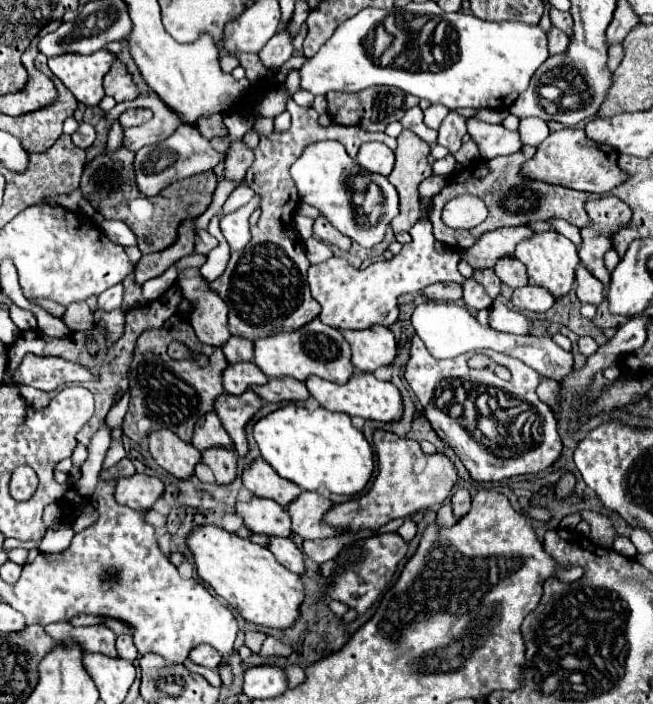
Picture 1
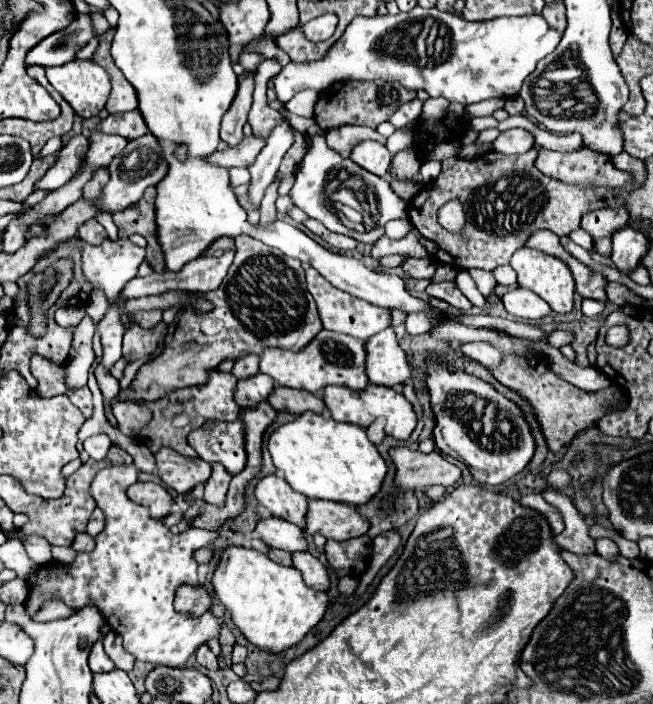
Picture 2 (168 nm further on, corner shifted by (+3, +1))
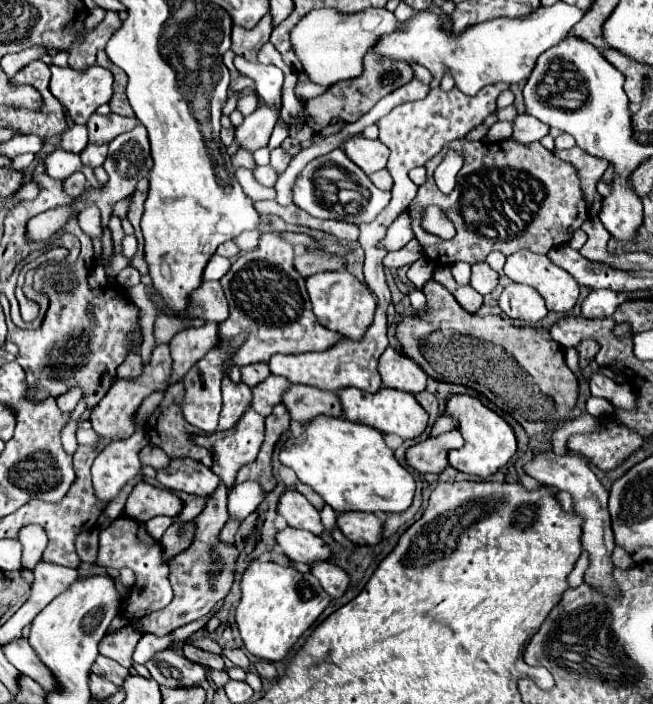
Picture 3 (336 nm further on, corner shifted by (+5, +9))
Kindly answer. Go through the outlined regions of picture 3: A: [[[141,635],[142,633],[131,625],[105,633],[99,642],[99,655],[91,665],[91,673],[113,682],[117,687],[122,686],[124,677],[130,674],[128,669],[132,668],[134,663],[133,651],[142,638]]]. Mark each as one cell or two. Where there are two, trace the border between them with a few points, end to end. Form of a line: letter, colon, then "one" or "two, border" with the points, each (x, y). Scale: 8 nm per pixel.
A: two, border (99, 654), (114, 659), (127, 669)

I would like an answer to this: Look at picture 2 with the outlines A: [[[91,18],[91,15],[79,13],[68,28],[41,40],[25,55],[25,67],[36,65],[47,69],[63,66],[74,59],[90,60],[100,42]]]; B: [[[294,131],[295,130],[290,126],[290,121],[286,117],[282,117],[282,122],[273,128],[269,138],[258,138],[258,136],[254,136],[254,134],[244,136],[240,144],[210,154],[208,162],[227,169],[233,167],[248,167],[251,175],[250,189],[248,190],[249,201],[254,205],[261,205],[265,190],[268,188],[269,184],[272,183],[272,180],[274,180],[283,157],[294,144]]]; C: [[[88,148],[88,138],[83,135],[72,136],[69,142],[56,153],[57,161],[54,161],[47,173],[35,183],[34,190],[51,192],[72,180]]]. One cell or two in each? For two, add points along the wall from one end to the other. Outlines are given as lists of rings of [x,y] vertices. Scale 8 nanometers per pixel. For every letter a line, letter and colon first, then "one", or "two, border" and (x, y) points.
A: two, border (95, 36), (74, 55), (75, 58)
B: two, border (266, 139), (265, 144), (249, 167)
C: one

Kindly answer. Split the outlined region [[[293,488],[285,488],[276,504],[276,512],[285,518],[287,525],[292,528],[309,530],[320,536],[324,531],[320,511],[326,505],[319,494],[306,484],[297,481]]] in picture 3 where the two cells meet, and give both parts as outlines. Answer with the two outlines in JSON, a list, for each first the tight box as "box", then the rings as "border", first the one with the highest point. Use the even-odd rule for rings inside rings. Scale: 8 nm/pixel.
[{"box":[294,481,326,511],"border":[[[297,481],[294,486],[298,487],[298,490],[301,493],[304,493],[304,496],[309,500],[313,507],[317,509],[317,511],[321,511],[321,509],[326,505],[326,502],[322,500],[319,494],[315,493],[312,488],[308,487],[306,484],[301,483],[301,481]]]},{"box":[276,487,324,536],"border":[[[298,487],[285,488],[278,502],[276,512],[285,518],[287,525],[292,528],[309,530],[317,536],[322,534],[324,526],[321,523],[320,511],[313,507]]]}]

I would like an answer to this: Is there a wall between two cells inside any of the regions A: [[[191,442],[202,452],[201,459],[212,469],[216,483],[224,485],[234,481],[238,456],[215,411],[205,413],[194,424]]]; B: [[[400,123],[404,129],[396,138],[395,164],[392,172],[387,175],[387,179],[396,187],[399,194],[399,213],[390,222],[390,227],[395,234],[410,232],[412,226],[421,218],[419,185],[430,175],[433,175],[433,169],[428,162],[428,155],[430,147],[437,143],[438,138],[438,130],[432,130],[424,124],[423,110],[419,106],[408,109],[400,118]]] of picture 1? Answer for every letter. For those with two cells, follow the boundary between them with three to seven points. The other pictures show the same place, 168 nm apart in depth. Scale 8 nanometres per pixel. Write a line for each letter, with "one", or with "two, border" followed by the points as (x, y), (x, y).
A: two, border (232, 449), (218, 444), (200, 451)
B: two, border (404, 129), (412, 130), (430, 146)

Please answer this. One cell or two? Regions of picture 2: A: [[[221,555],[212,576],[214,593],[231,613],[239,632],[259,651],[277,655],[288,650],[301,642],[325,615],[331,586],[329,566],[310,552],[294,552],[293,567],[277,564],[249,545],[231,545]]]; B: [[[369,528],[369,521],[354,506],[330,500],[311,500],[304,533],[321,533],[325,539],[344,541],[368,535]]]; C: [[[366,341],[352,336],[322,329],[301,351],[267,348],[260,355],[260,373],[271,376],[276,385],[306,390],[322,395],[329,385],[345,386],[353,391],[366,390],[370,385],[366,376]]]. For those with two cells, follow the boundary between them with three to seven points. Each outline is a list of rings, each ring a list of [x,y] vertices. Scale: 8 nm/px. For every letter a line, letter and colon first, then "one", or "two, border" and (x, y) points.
A: two, border (293, 567), (310, 587), (327, 593)
B: one
C: one

